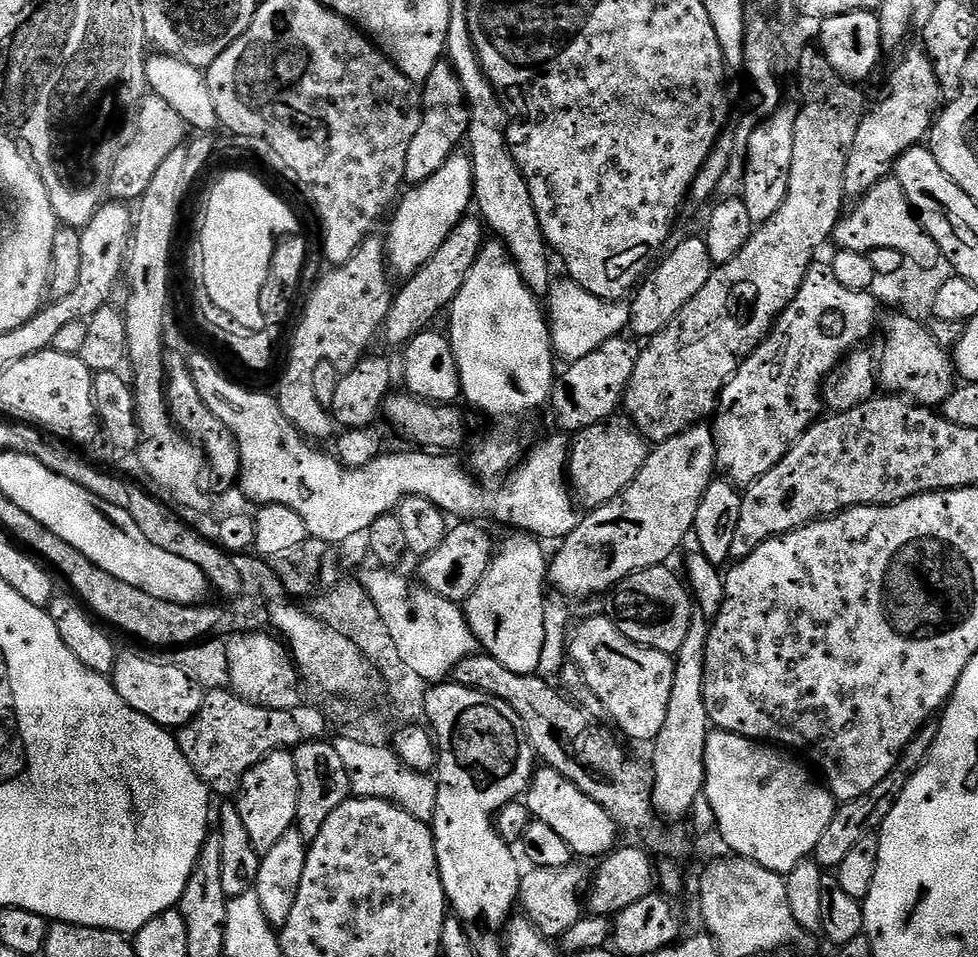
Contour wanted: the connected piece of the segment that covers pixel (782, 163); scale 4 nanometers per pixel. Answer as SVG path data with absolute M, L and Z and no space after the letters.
M795 101L782 103L775 112L767 115L761 128L758 126L753 129L749 138L744 157L742 199L753 225L759 226L774 218L774 214L778 214L778 206L786 202L786 190L790 186L790 166L794 162L794 127L798 112L799 105Z

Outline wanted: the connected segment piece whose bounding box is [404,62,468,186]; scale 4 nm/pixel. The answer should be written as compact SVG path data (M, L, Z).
M441 62L430 70L430 78L426 78L422 85L422 103L424 106L424 117L422 126L410 142L410 150L406 150L406 170L404 171L405 181L415 186L426 182L457 151L461 143L465 143L468 135L468 106L464 103L464 95L460 89L460 81L452 73L452 66L447 62Z

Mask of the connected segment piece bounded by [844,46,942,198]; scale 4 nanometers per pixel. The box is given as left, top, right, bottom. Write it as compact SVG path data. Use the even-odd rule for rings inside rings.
M905 47L899 53L900 57L892 64L888 72L888 81L884 84L884 97L876 104L876 109L865 111L862 122L858 126L858 134L854 134L854 143L850 145L848 157L846 158L846 178L844 179L844 190L849 197L859 198L865 196L879 180L885 180L895 169L896 160L907 148L917 147L920 140L929 135L932 125L942 108L942 89L938 78L934 74L934 66L930 62L928 53L923 47Z

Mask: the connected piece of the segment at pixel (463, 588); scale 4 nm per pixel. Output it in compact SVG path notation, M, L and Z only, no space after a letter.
M456 522L449 527L446 538L442 538L442 546L430 555L423 557L420 564L419 583L428 591L438 594L447 600L463 602L482 582L486 570L492 564L494 544L484 528L479 528L476 522Z

